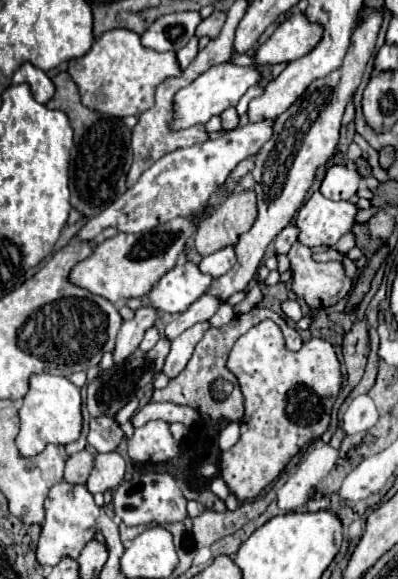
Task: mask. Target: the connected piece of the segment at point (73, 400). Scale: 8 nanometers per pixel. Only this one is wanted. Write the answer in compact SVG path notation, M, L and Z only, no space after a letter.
M35 374L29 382L29 392L23 398L23 406L19 410L21 432L17 436L17 448L23 456L37 456L45 450L47 444L67 446L75 442L83 428L81 416L81 394L75 384L71 384L65 376L53 374Z

